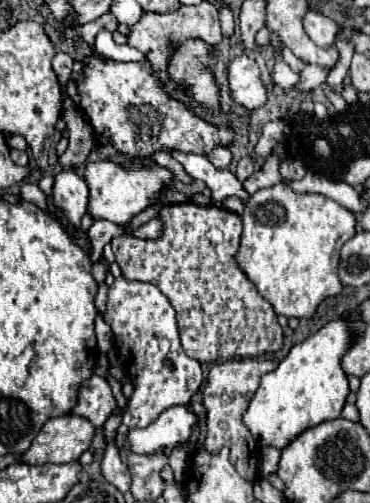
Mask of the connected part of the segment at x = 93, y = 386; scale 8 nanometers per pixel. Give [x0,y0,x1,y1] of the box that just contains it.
[70,376,116,428]

